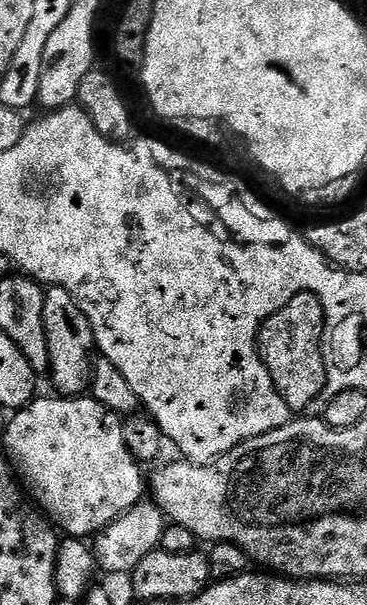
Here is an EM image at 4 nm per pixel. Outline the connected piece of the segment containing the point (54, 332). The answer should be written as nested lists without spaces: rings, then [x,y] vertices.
[[[52,286],[45,291],[44,329],[46,330],[46,346],[50,352],[48,372],[50,377],[52,376],[53,386],[56,387],[53,389],[65,398],[87,393],[92,378],[96,339],[86,314],[82,314],[82,310],[76,304],[76,299],[65,288]]]

